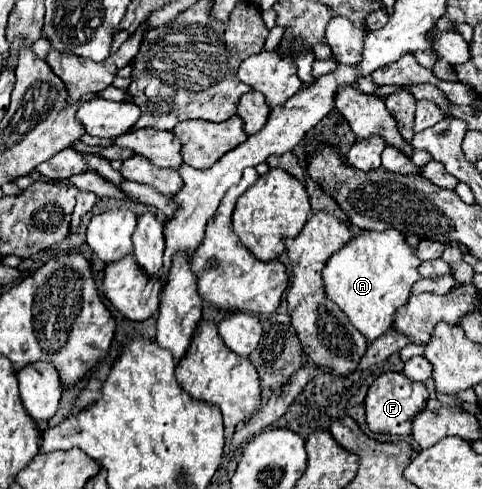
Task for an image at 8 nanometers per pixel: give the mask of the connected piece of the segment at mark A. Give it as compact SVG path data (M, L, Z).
M385 230L385 232L359 232L357 238L353 238L349 244L343 246L333 258L329 258L327 266L323 268L323 284L325 284L325 294L331 298L343 314L349 318L349 322L369 340L375 342L379 336L383 336L395 322L397 310L407 304L411 296L411 286L421 278L419 274L419 264L421 260L415 256L413 248L407 246L405 236L397 230Z

